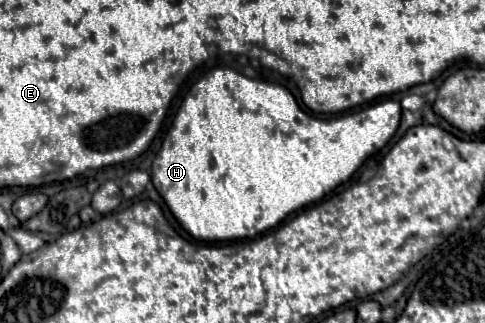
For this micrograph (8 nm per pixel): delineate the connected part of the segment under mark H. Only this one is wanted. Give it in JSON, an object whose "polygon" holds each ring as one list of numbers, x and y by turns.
{"polygon":[[218,67,218,69,212,69,207,72,186,95,186,99,182,101,176,117,174,117,174,123,162,143,162,149,160,153,156,155,154,163,152,163,152,183,156,187,156,191,164,197,166,205,170,207,170,211,174,213,174,217,178,219,178,223,196,239,200,239,203,242,226,242,234,241,234,239,252,239,268,229,274,229,280,221,284,221,292,211,298,211,310,203,316,203,320,199,324,199,328,193,332,193,338,185,346,183,356,171,358,167,374,153,378,153,390,139,392,135,396,133,398,125,400,125,400,115,402,115,402,107,398,101,382,101,382,103,376,103,376,105,370,105,368,109,364,111,358,111,358,113,350,113,350,115,342,115,342,117,336,117,332,121,320,121,320,119,314,119,310,115,306,115,294,95,282,87,282,85,276,85,276,83,266,83,266,81,256,81,256,79,248,79,244,75,240,75,238,71,234,69,228,69,228,67]]}

